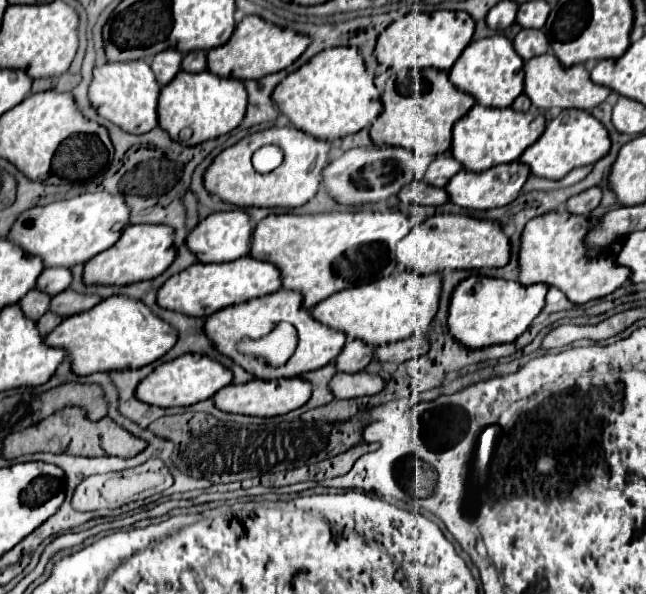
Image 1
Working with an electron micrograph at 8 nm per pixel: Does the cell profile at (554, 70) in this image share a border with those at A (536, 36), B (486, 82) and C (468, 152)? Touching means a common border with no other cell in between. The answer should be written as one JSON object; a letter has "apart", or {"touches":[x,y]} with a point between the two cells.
{"A":{"touches":[537,55]},"B":{"touches":[524,77]},"C":{"touches":[538,108]}}

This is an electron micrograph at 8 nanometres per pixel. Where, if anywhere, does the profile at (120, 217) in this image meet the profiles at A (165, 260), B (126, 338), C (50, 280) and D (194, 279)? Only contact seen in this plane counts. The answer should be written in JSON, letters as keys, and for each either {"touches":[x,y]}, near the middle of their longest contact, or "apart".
{"A":{"touches":[109,248]},"B":"apart","C":{"touches":[58,266]},"D":"apart"}

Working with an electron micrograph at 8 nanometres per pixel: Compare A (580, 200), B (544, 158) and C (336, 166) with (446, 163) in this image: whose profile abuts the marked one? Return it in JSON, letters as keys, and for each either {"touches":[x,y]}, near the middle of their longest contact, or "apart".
{"A":"apart","B":"apart","C":{"touches":[427,169]}}

